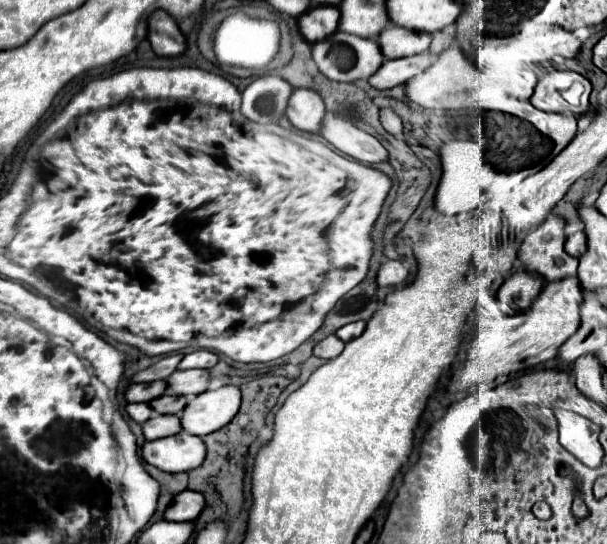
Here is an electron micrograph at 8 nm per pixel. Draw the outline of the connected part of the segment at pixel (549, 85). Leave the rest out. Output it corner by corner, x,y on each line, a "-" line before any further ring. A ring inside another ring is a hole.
549,72
545,76
539,78
529,102
543,110
543,112
573,112
573,114
581,114
589,108
589,94
591,94
591,84
587,78
583,78
577,72
-
573,82
581,82
585,86
585,92
581,96
581,104
577,108
569,106
561,96
559,90
571,86

